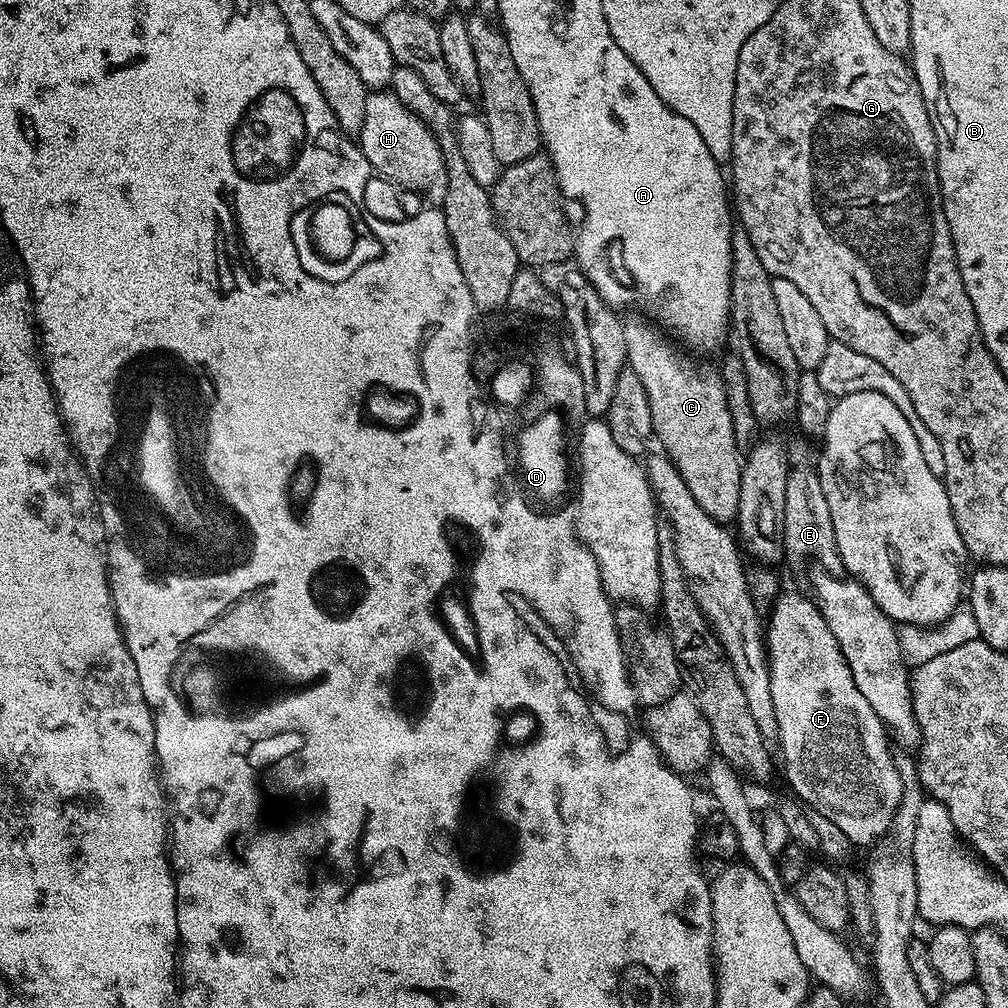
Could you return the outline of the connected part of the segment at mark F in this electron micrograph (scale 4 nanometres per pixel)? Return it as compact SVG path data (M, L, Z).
M787 590L780 592L771 612L766 616L766 653L770 670L770 694L774 694L774 718L778 718L778 745L780 744L781 750L784 751L784 776L788 779L789 786L796 791L795 799L811 811L830 818L830 822L834 822L834 826L838 826L838 830L842 830L842 834L846 834L846 838L850 838L853 845L872 843L875 845L877 843L875 840L879 836L889 835L892 820L902 802L902 778L896 769L893 747L891 749L888 746L890 745L888 729L884 727L884 722L878 718L878 714L874 714L874 706L870 706L870 702L862 698L862 690L858 690L850 674L850 666L844 661L844 655L834 634L830 634L830 626L826 626L820 609L809 597L807 600L800 592L787 592Z

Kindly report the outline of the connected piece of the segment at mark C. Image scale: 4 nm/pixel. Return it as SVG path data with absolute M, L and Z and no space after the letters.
M624 320L628 359L626 368L627 371L638 374L638 379L646 390L655 443L661 444L657 445L682 474L683 481L690 487L694 500L702 510L720 523L731 523L738 510L742 464L738 456L736 460L738 449L734 438L734 424L730 422L730 409L726 407L726 390L720 373L713 369L711 372L704 364L695 364L691 355L680 356L681 349L655 323L644 320Z

